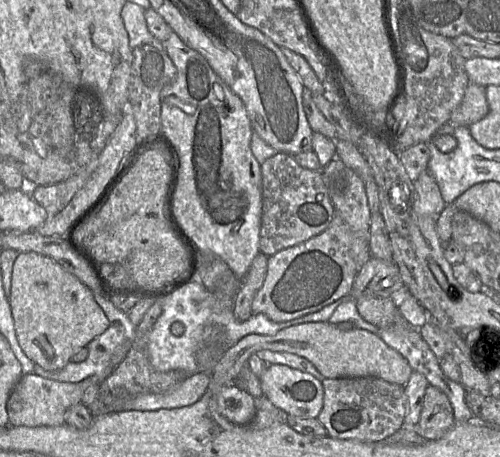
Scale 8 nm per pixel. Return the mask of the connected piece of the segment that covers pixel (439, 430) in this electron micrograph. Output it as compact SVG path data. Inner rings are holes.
M428 385L414 431L426 440L437 440L442 438L454 424L453 408L447 396L437 387Z

